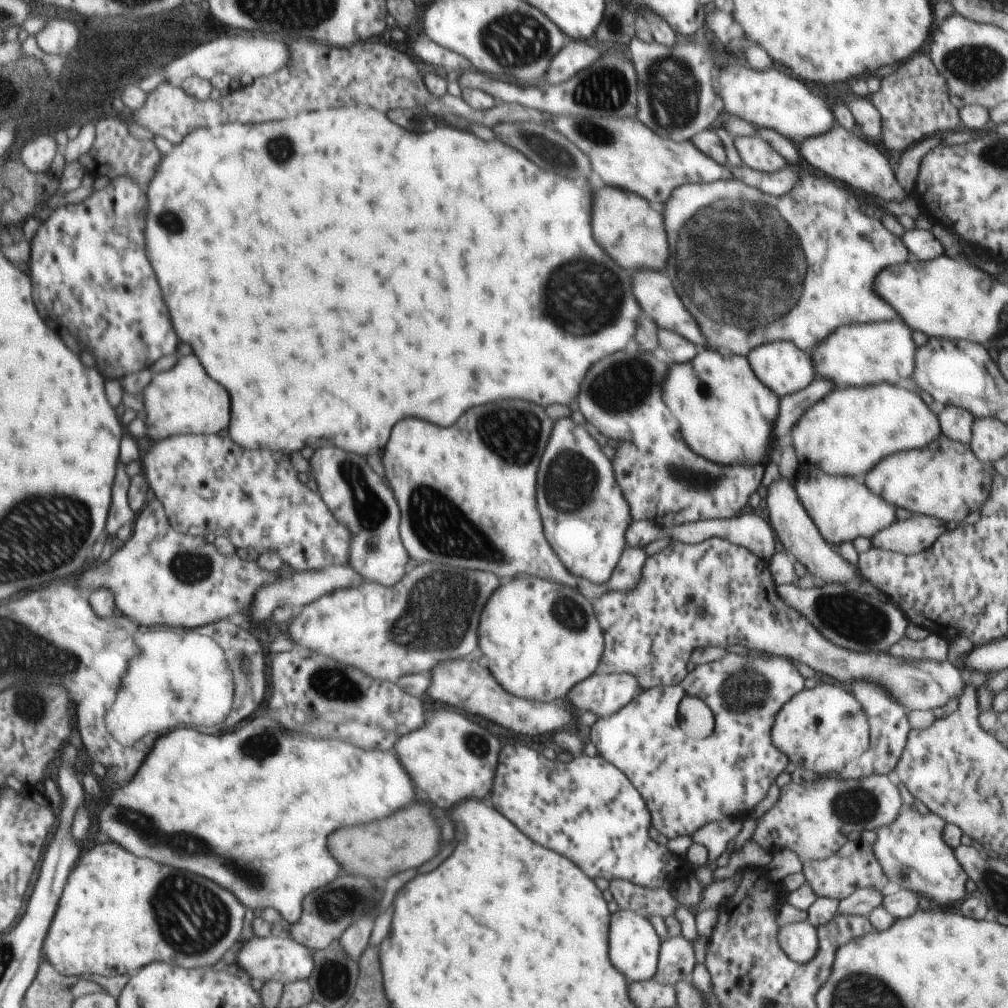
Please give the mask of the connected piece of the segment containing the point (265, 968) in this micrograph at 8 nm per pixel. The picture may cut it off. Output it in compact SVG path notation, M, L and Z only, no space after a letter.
M273 933L268 937L250 935L239 947L234 966L238 966L251 980L264 983L274 981L283 985L290 982L306 981L313 969L313 951L283 933Z

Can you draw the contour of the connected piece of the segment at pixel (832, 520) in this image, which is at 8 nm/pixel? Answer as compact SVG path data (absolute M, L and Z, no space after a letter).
M804 463L795 472L793 487L822 538L836 549L842 542L853 542L858 536L871 539L877 532L898 520L896 507L868 490L862 480L856 482L852 477L829 475L817 466L806 466Z

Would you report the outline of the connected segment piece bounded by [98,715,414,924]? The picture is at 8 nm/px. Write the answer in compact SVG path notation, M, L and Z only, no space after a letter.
M258 716L250 724L242 724L242 728L234 732L224 732L224 734L213 733L208 735L204 732L192 730L192 728L170 729L158 738L153 738L154 744L150 749L150 756L134 778L112 792L110 802L102 806L102 814L98 814L98 834L102 834L102 842L118 842L118 846L126 846L126 850L134 850L134 854L150 854L150 858L158 858L158 862L170 862L170 866L178 866L178 870L190 870L194 874L200 874L208 880L218 882L222 888L238 894L242 903L252 908L257 913L261 913L265 908L274 908L290 924L296 922L301 915L301 904L303 898L310 894L310 890L316 890L320 886L326 886L330 880L334 880L340 872L338 862L328 854L326 850L326 838L330 830L336 830L340 826L354 826L362 822L372 822L384 816L390 816L396 808L406 806L414 798L414 786L408 778L408 774L402 770L400 762L396 760L394 752L366 752L356 746L346 746L342 740L332 740L332 750L330 750L330 740L310 740L305 734L290 734L284 732L273 718Z

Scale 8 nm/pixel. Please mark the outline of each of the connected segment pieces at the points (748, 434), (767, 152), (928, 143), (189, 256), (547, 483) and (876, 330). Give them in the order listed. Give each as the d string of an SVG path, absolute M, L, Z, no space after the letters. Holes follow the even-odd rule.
M700 348L690 362L667 366L661 397L668 410L672 410L673 415L676 412L680 420L680 440L686 442L692 453L726 466L770 460L768 440L773 435L779 398L754 376L746 357Z
M734 137L734 146L742 162L760 172L774 172L787 164L784 157L762 137Z
M934 136L931 139L923 141L916 148L907 151L901 156L899 168L894 176L900 187L908 194L912 193L915 181L918 175L920 160L925 154L937 147L941 143L940 136Z
M334 108L328 112L310 112L306 116L298 116L294 120L282 120L282 122L262 123L224 123L222 126L215 126L213 129L202 127L189 132L181 143L175 144L172 152L167 156L162 156L156 165L152 178L146 183L145 194L148 196L148 208L146 208L146 252L149 262L152 263L156 276L160 280L162 294L166 306L170 308L169 314L174 314L174 330L177 337L182 338L182 342L190 344L194 354L202 358L202 366L222 382L234 394L234 410L232 410L232 420L234 426L228 430L232 432L234 442L242 442L242 446L250 450L272 450L272 452L298 452L306 446L310 448L322 448L322 446L336 446L360 456L370 456L370 454L380 454L384 448L392 426L408 416L416 416L422 420L428 420L436 426L452 426L468 408L480 406L486 402L494 400L528 400L540 406L550 406L550 404L570 404L570 400L577 398L580 390L580 382L586 374L586 370L594 363L597 363L618 350L626 348L628 338L634 336L636 332L636 320L638 312L642 311L639 304L636 304L630 282L632 282L632 270L620 268L616 262L612 262L602 248L594 242L592 238L592 228L590 228L590 200L592 200L591 190L596 186L596 180L592 184L584 186L574 186L570 178L562 178L540 170L534 162L530 162L524 154L516 152L515 148L502 143L498 139L485 141L478 138L470 131L463 131L453 126L436 126L432 132L416 133L408 132L403 127L390 121L382 112L376 112L374 108ZM552 270L552 282L556 286L546 286L552 282L546 282L548 272Z
M566 417L554 424L538 468L536 502L546 540L571 575L596 584L604 584L611 577L622 551L627 548L624 533L632 522L610 462L584 425L578 426ZM544 492L550 498L544 498Z
M898 317L889 321L839 326L817 344L813 354L810 352L815 379L830 382L834 390L879 383L900 384L910 378L915 367L914 353L919 342L914 342L914 338L919 337Z

